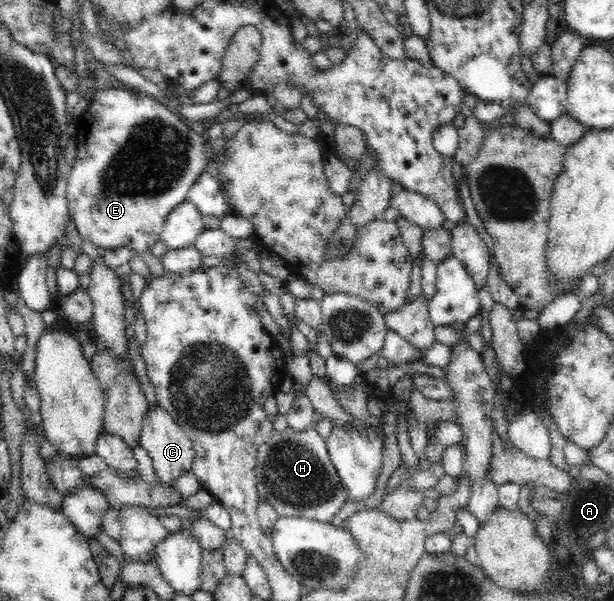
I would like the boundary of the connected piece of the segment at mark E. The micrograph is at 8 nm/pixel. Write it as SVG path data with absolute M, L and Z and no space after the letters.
M120 88L100 89L94 92L91 103L88 105L88 110L75 119L75 129L74 137L78 156L67 176L67 199L69 217L74 221L79 236L82 240L92 242L94 246L102 249L103 252L108 249L130 247L136 253L144 256L155 242L161 240L161 232L166 217L181 202L187 199L188 191L202 174L203 168L207 164L206 150L204 150L207 147L206 140L190 129L189 124L168 103L162 102L153 96L148 96L147 93L142 91L123 90Z

